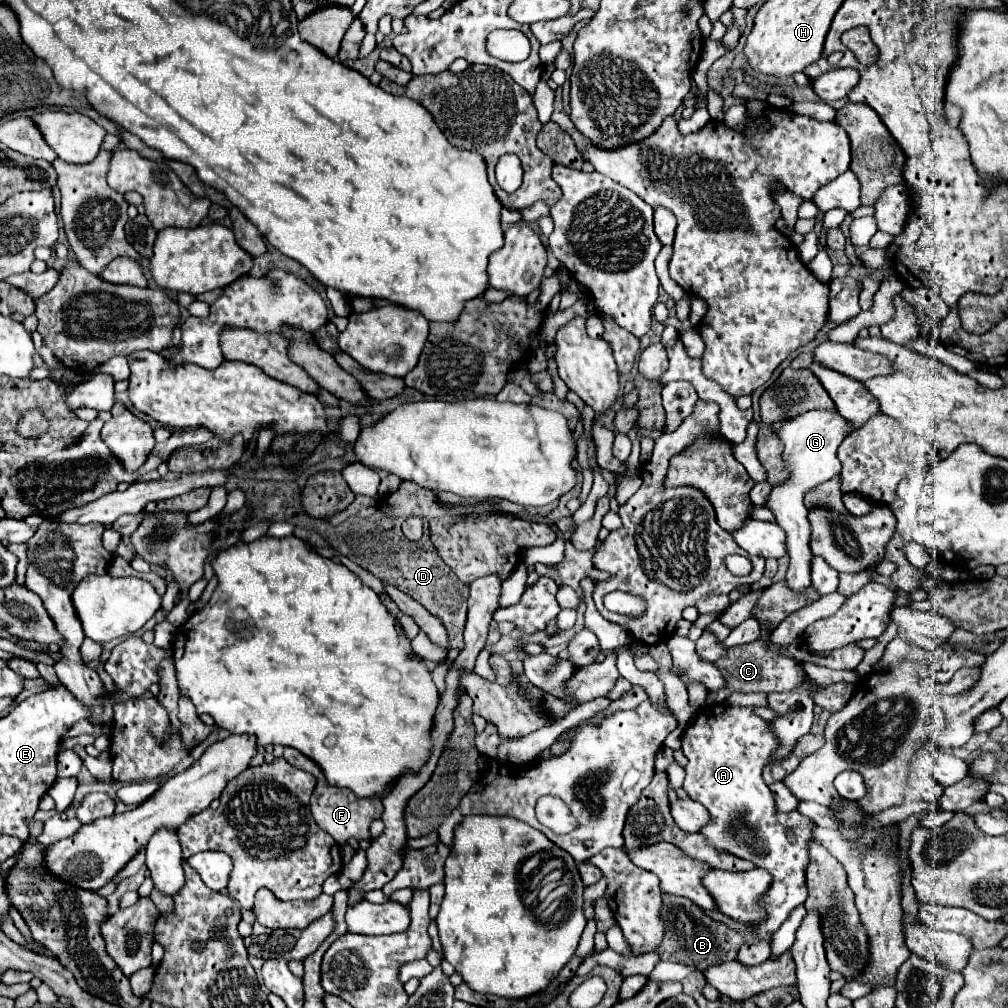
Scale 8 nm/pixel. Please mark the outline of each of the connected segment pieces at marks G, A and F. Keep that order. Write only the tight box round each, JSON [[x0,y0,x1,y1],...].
[[768,410,856,594],[682,704,818,938],[284,748,382,846]]

